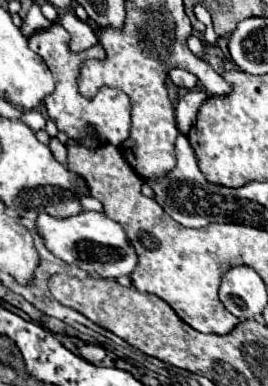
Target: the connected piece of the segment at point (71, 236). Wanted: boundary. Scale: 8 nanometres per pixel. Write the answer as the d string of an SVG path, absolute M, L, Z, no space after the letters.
M84 210L82 214L62 218L62 220L52 218L48 214L40 214L36 220L36 226L40 236L46 242L46 248L54 256L86 270L88 274L98 274L100 278L120 278L120 276L132 274L138 262L138 256L132 244L128 242L124 228L118 222L110 220L106 214Z

